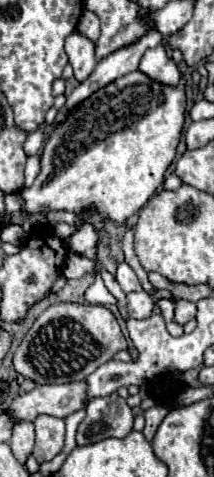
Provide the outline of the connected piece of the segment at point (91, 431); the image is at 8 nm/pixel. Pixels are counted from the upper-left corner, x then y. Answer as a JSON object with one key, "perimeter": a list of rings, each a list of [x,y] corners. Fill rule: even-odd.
{"perimeter":[[[118,394],[92,398],[88,400],[86,418],[78,426],[76,442],[78,446],[86,446],[106,438],[124,438],[132,430],[132,420],[132,410]]]}

